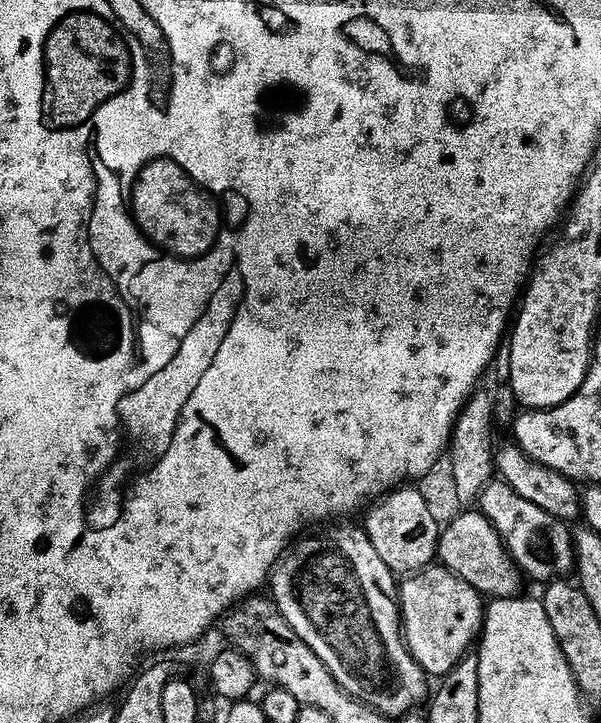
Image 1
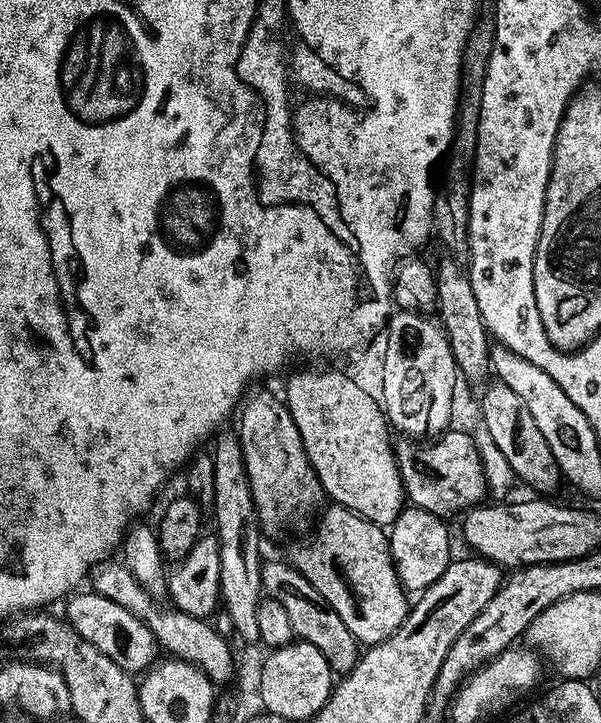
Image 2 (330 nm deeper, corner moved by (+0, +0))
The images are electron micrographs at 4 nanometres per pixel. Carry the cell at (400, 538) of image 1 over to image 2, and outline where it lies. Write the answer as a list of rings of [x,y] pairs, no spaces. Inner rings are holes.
[[[308,368],[305,372],[294,373],[286,384],[284,401],[294,426],[298,426],[298,434],[302,434],[302,446],[318,474],[325,497],[332,504],[341,504],[375,524],[390,526],[394,523],[406,507],[406,497],[396,461],[394,436],[382,404],[361,391],[348,372],[335,372],[332,368],[324,368],[321,372],[316,368]]]

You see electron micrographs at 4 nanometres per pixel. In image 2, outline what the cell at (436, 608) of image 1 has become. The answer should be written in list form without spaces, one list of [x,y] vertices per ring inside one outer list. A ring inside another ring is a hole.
[[[341,504],[325,507],[319,520],[312,541],[293,550],[291,563],[346,622],[357,645],[371,646],[390,638],[408,617],[410,596],[400,585],[385,529]]]

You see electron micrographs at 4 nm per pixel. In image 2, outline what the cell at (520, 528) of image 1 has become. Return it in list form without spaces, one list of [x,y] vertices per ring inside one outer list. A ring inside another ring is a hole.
[[[448,430],[425,443],[425,448],[419,446],[419,443],[408,438],[397,439],[394,444],[398,470],[404,483],[404,495],[415,507],[441,518],[449,518],[448,516],[456,515],[459,517],[469,508],[485,503],[487,496],[484,495],[489,495],[490,489],[471,431],[468,433]]]

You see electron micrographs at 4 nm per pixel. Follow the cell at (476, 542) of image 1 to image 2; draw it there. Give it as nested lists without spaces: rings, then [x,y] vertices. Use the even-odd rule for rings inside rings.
[[[415,506],[405,507],[390,525],[387,533],[388,548],[400,579],[400,585],[409,594],[419,594],[429,588],[446,570],[453,559],[452,544],[448,541],[448,528],[441,517]]]

